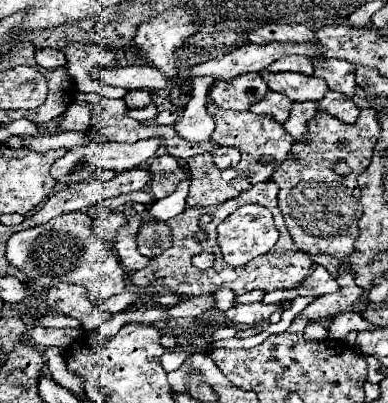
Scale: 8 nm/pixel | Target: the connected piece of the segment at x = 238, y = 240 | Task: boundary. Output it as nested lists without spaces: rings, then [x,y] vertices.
[[[247,204],[247,206],[237,208],[217,228],[217,244],[221,248],[225,262],[231,266],[243,266],[249,260],[253,260],[255,256],[269,252],[275,246],[277,238],[279,238],[279,232],[273,224],[273,216],[269,214],[269,210],[265,210],[263,206],[257,206],[257,204]]]

